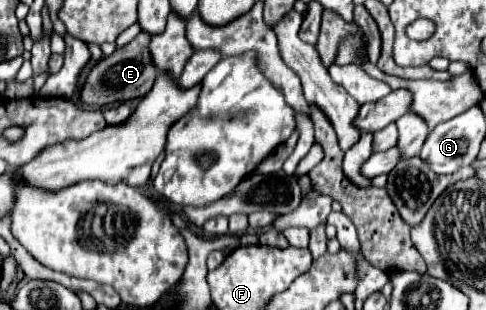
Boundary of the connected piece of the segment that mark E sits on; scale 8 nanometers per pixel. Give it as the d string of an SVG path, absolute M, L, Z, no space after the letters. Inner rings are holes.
M139 32L135 40L131 40L123 48L117 48L117 52L97 62L97 66L89 72L85 80L85 86L81 90L81 102L91 108L101 108L115 102L129 102L135 98L143 98L157 78L157 68L153 68L153 60L149 56L149 40L151 36Z

